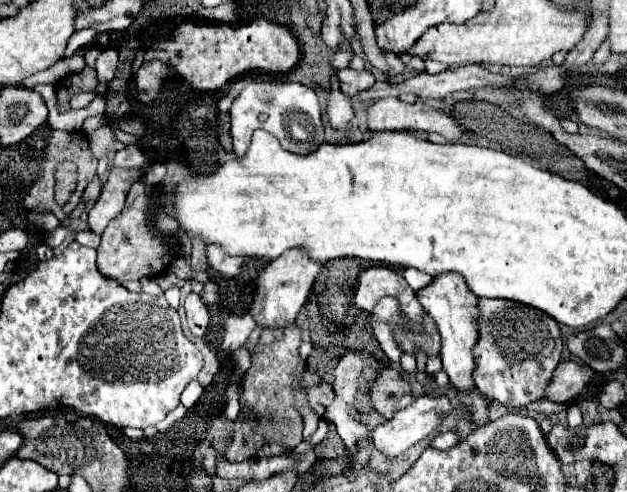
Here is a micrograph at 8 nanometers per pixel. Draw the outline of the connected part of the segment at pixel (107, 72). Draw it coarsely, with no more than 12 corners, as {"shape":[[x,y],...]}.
{"shape":[[102,51],[96,59],[96,75],[100,83],[112,81],[118,53]]}

